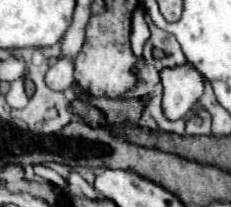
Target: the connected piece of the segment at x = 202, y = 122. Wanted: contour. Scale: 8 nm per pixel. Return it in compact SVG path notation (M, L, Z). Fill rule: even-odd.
M200 109L186 121L186 133L188 135L210 135L210 113L206 109Z

